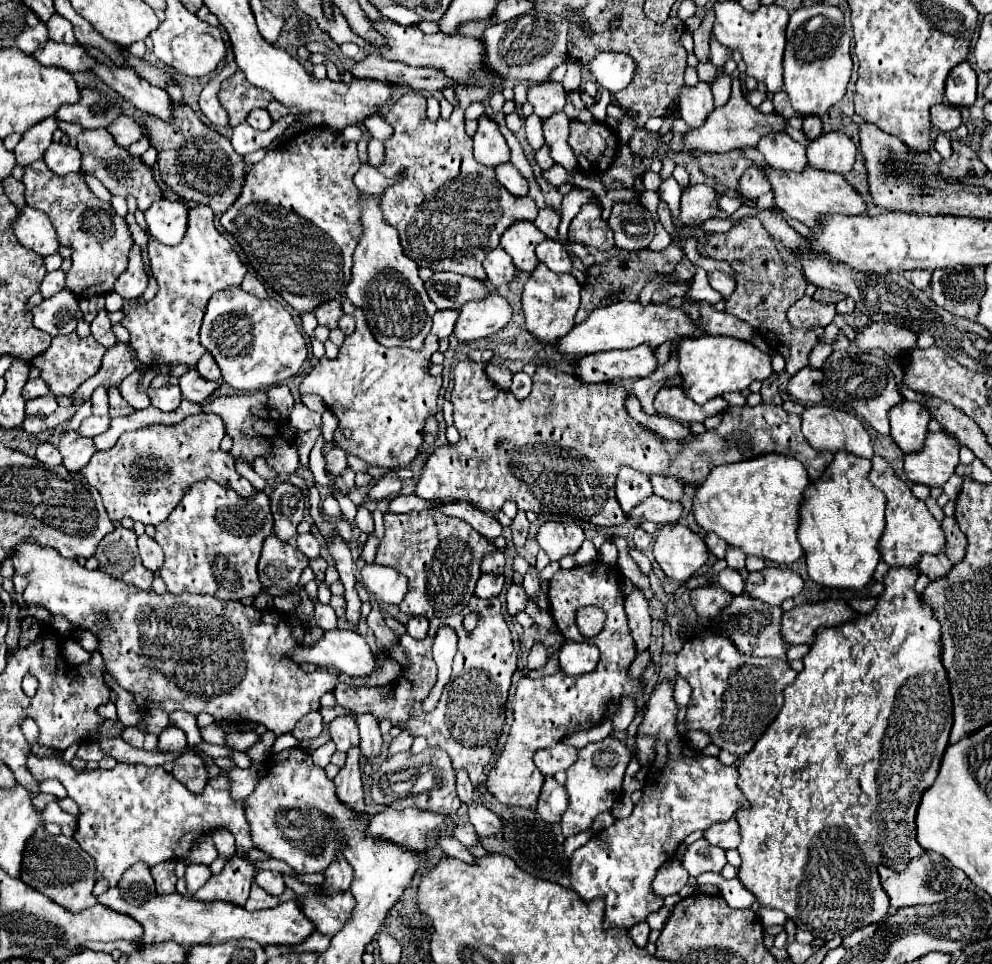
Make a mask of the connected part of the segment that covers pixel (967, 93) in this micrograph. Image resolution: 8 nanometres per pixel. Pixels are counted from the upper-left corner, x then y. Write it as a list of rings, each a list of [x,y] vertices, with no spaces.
[[[968,61],[956,65],[952,73],[948,73],[944,97],[950,105],[956,107],[970,107],[976,101],[976,73]]]

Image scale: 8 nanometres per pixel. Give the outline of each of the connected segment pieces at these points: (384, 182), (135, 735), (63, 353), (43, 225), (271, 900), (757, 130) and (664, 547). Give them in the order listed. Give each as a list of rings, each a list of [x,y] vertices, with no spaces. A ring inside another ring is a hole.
[[[362,165],[360,171],[354,175],[354,183],[360,191],[360,195],[366,195],[366,197],[382,197],[384,189],[388,185],[393,185],[404,179],[405,173],[400,173],[391,179],[386,179],[384,175],[378,173],[378,169],[374,169],[372,165]]]
[[[126,727],[126,729],[124,729],[124,733],[122,733],[122,739],[124,739],[126,743],[130,743],[132,747],[142,749],[142,743],[144,743],[144,733],[142,733],[140,729],[136,729],[136,727]]]
[[[76,331],[60,337],[52,337],[52,345],[38,357],[30,361],[30,365],[36,365],[40,369],[40,377],[46,381],[50,391],[60,397],[60,395],[72,395],[88,377],[92,377],[100,365],[102,365],[102,355],[106,349],[94,339],[94,337],[80,337]]]
[[[26,205],[24,209],[20,209],[18,219],[12,223],[12,231],[24,247],[40,253],[42,257],[58,253],[60,243],[56,239],[56,231],[42,211],[36,211]]]
[[[252,885],[250,889],[250,897],[248,897],[248,901],[246,901],[244,909],[246,909],[246,911],[272,909],[272,907],[276,907],[278,903],[280,903],[280,899],[278,899],[278,897],[272,897],[272,895],[268,895],[264,889],[260,889],[258,885]]]
[[[734,79],[730,101],[726,105],[722,105],[722,107],[716,107],[702,127],[690,129],[690,133],[686,133],[686,137],[684,137],[684,143],[686,143],[686,149],[690,149],[690,151],[726,153],[726,151],[732,151],[732,149],[756,147],[758,141],[764,135],[784,131],[784,125],[786,125],[786,119],[780,113],[762,115],[758,109],[748,105],[748,101],[744,99],[744,95],[742,95],[742,91],[738,87],[738,79]]]
[[[680,523],[664,525],[654,539],[652,551],[664,575],[680,583],[686,583],[710,555],[704,539]]]

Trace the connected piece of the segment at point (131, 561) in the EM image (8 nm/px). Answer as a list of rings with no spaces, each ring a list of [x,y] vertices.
[[[122,525],[108,533],[100,545],[96,547],[94,557],[100,563],[100,571],[136,585],[140,589],[148,589],[152,585],[154,573],[148,571],[138,555],[136,535],[132,529],[124,529]]]

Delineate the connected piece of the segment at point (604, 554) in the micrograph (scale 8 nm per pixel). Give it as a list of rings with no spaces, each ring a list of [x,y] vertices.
[[[608,536],[606,541],[598,550],[599,560],[611,566],[616,565],[618,558],[618,551],[616,546],[611,542],[612,536]]]

